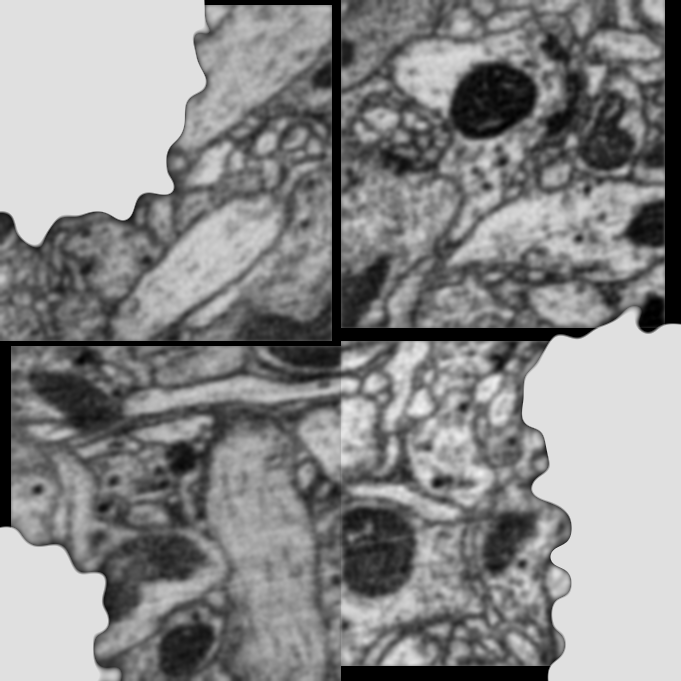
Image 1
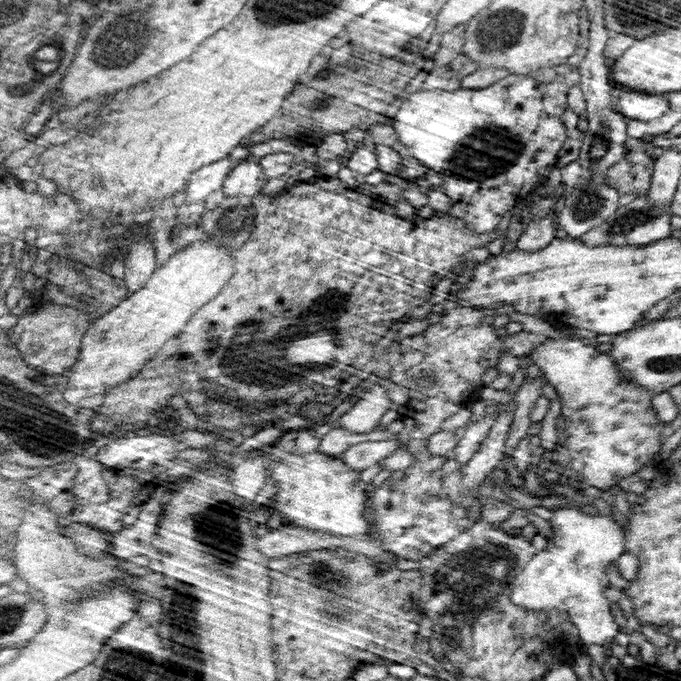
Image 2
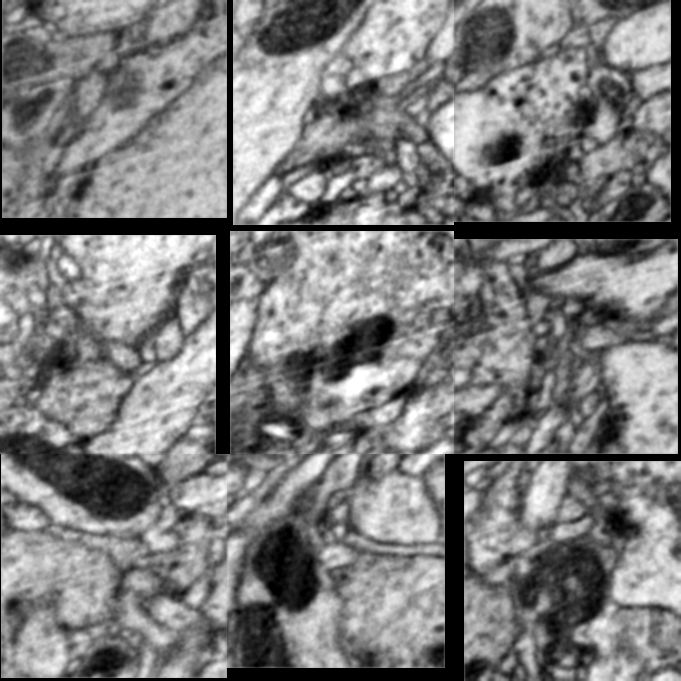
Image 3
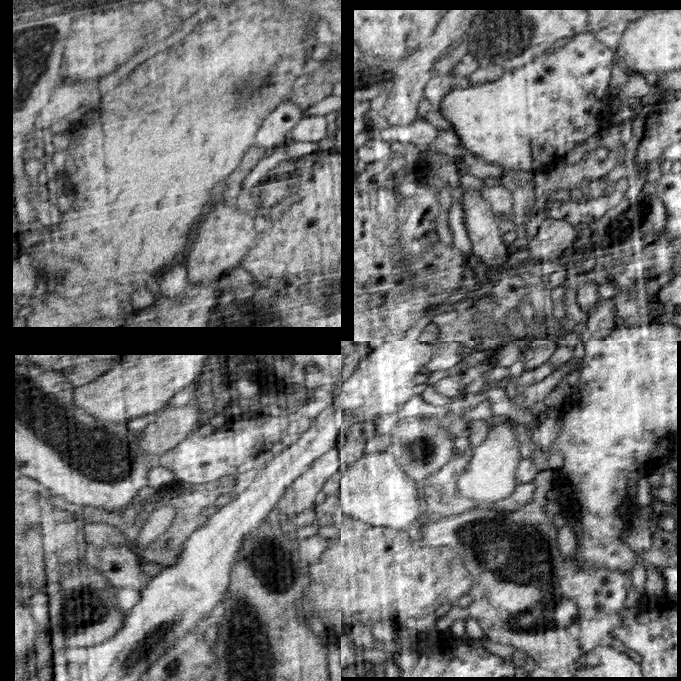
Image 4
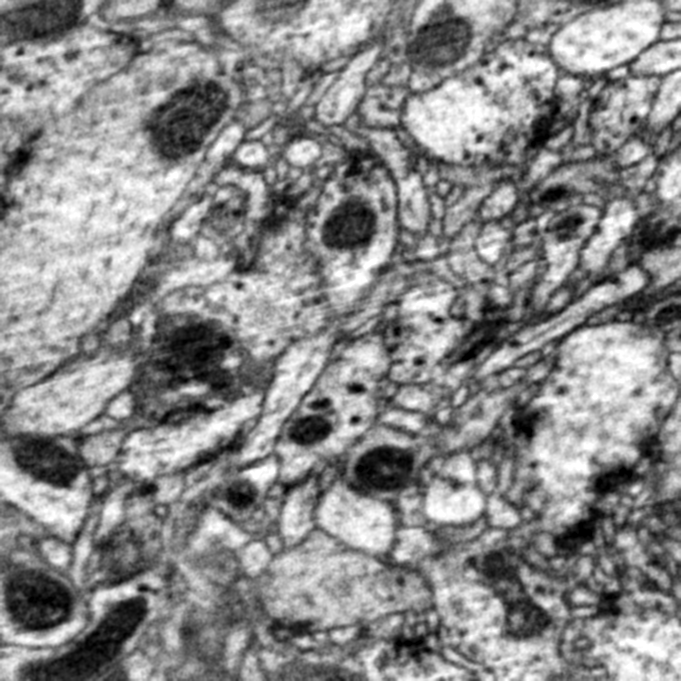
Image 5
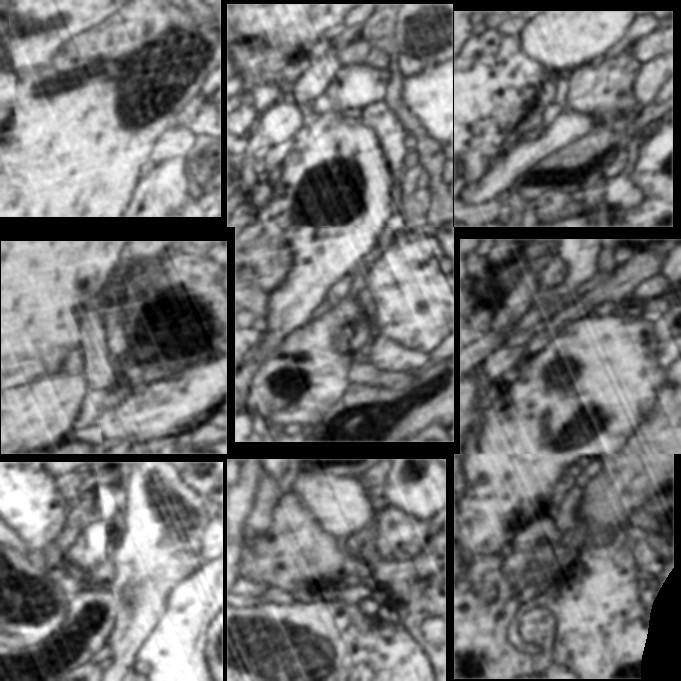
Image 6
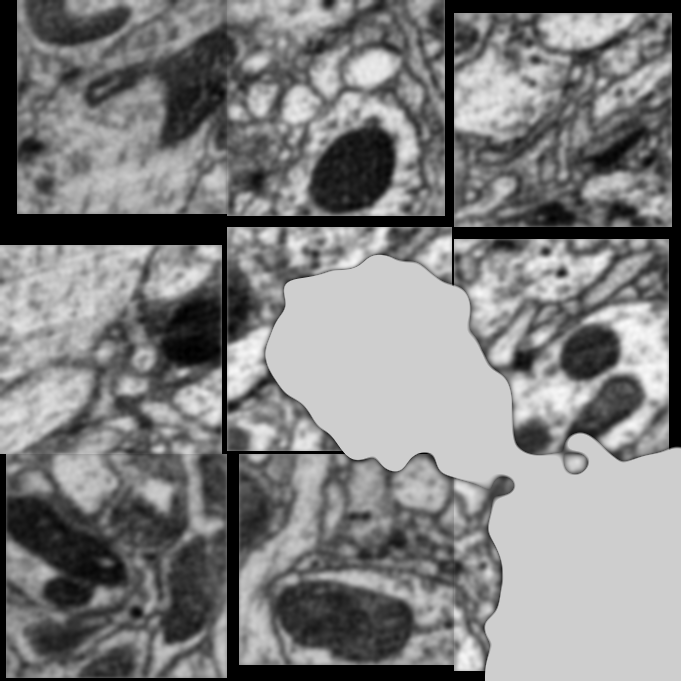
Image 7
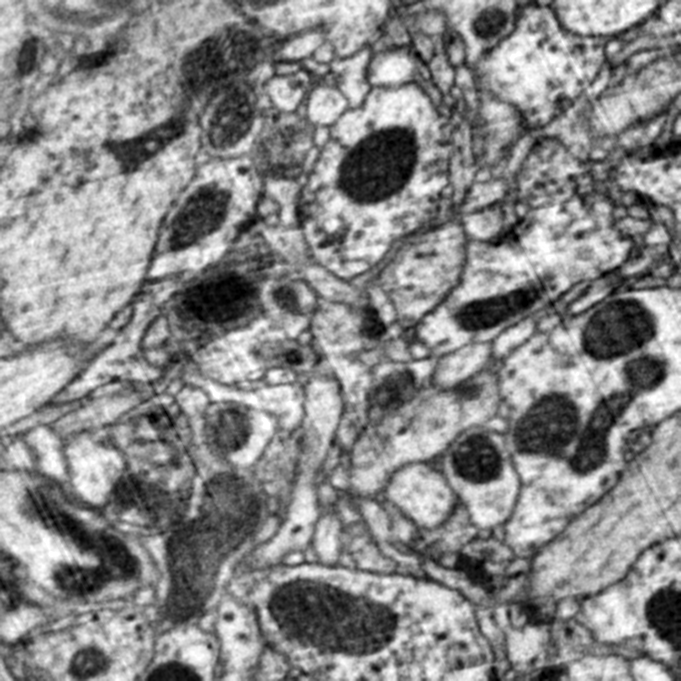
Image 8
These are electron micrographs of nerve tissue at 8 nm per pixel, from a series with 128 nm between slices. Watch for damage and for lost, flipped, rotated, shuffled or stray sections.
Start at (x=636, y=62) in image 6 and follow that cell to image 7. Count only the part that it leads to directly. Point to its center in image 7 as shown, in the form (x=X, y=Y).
(x=619, y=60)

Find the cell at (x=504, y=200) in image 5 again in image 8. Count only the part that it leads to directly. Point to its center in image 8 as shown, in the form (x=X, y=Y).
(x=543, y=69)

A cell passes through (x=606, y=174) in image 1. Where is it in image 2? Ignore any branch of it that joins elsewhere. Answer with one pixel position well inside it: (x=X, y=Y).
(x=594, y=200)

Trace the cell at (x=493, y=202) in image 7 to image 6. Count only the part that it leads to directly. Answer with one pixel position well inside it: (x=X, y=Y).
(x=570, y=126)

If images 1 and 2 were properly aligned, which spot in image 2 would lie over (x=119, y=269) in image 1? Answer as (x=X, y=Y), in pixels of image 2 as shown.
(x=97, y=293)

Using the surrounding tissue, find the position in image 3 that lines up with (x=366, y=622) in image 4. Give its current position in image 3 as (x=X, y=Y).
(x=404, y=649)

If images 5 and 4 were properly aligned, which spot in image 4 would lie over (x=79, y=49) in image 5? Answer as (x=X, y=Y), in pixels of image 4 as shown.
(x=139, y=17)

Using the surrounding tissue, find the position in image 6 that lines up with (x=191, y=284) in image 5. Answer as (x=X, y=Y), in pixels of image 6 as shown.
(x=173, y=259)

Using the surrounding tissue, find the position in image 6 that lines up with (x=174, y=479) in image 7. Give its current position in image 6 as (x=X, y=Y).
(x=117, y=489)

